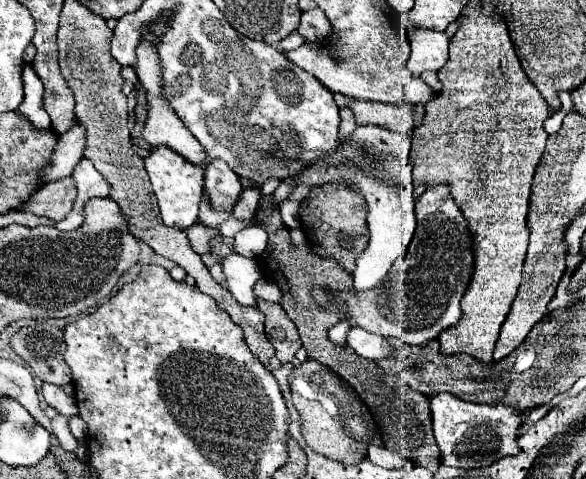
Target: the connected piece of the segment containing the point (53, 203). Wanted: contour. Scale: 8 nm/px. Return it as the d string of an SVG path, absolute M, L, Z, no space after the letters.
M68 176L68 178L60 178L56 182L44 184L32 196L32 202L28 202L28 206L24 206L24 210L58 222L60 218L68 216L68 210L72 210L74 198L76 198L76 184L74 184L72 176Z

